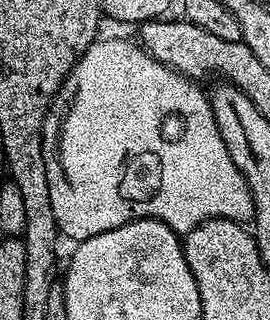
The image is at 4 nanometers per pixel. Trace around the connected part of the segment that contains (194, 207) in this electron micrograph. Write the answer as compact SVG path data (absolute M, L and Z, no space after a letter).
M121 37L98 39L89 46L75 67L70 71L59 91L53 97L51 107L43 123L43 159L47 163L47 187L51 187L51 211L55 211L57 232L62 238L70 237L73 243L86 241L95 235L103 235L103 231L111 231L115 227L123 227L132 221L144 217L154 217L156 221L167 223L178 235L190 233L199 223L209 221L212 217L222 217L242 223L248 222L253 216L253 200L251 191L227 147L223 143L223 135L219 135L219 127L215 123L215 115L209 106L206 90L200 89L196 80L190 79L170 65L164 65L155 59L147 50L142 49L136 40L124 41Z

